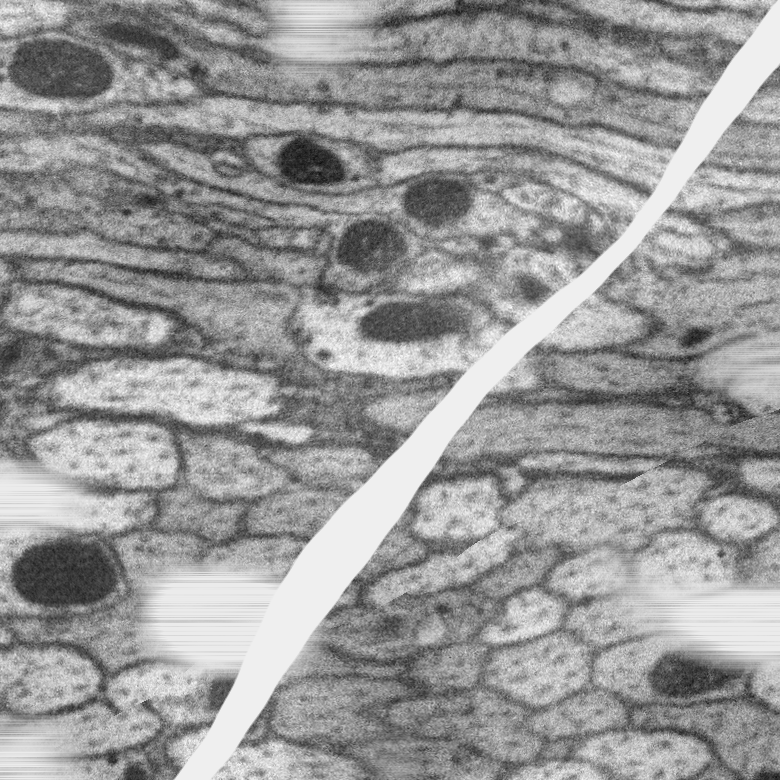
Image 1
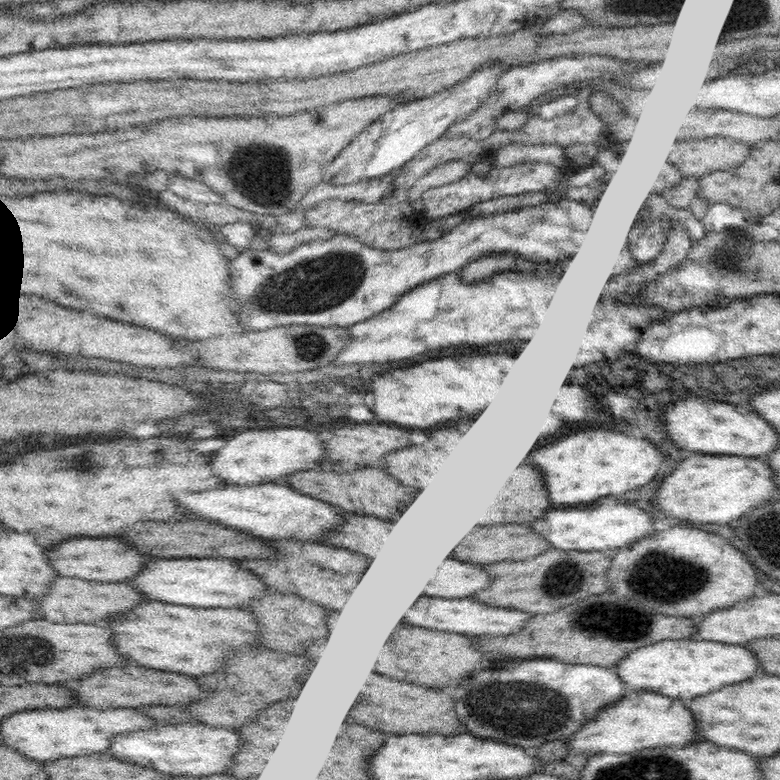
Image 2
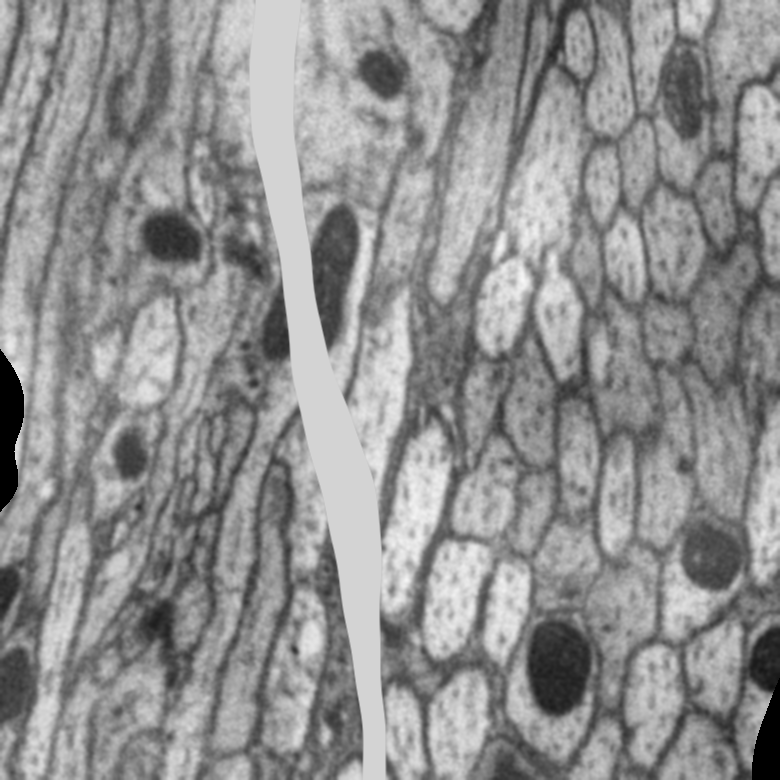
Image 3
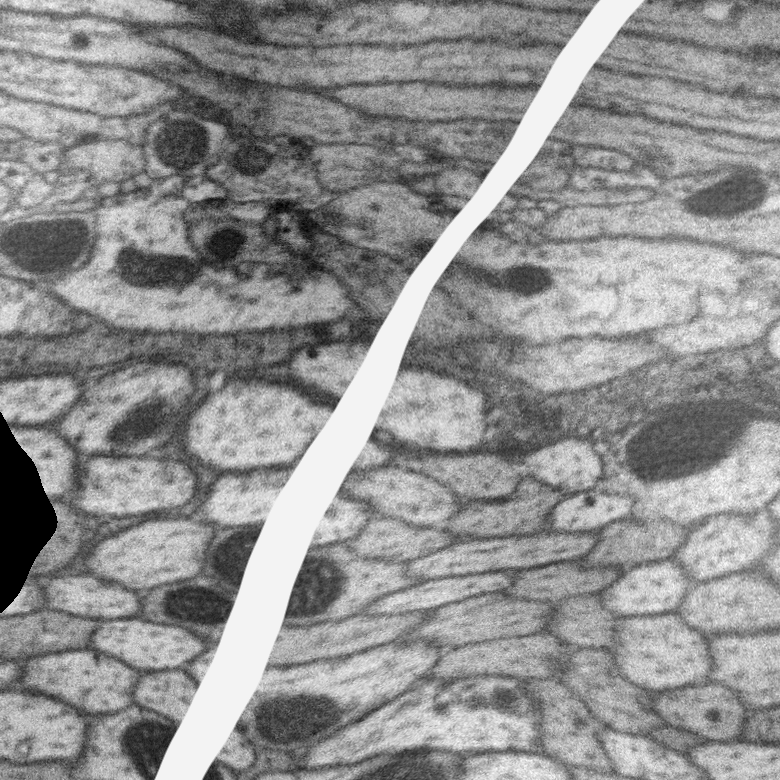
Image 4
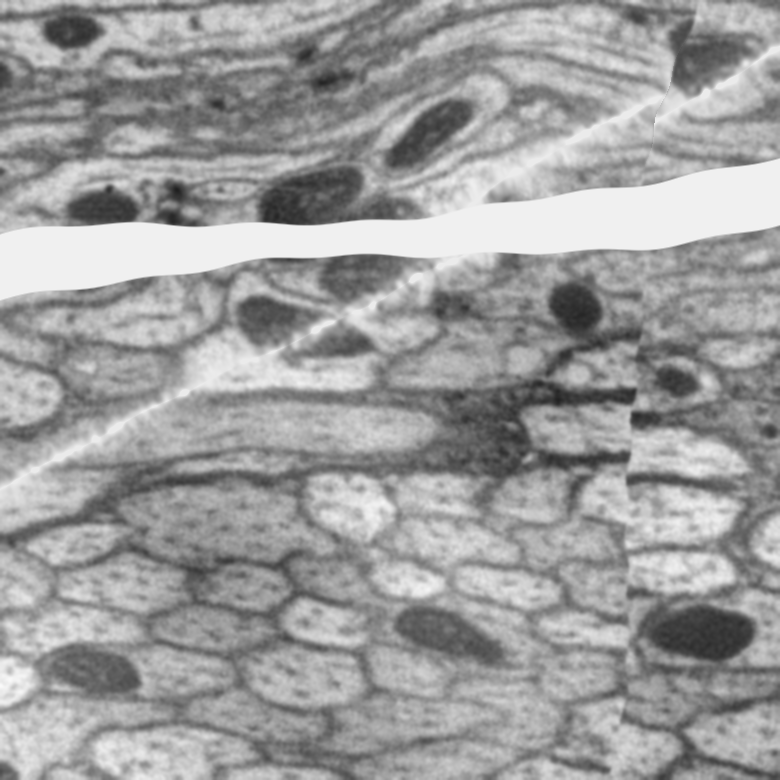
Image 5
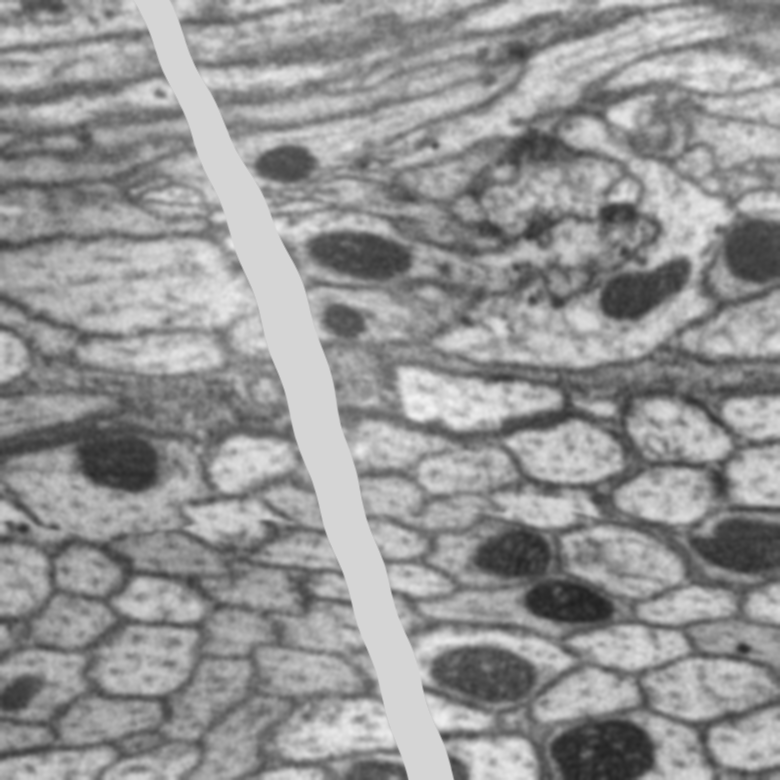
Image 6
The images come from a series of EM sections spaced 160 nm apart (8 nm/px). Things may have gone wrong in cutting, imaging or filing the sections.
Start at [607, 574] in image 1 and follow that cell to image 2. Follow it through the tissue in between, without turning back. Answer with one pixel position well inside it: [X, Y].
[97, 560]

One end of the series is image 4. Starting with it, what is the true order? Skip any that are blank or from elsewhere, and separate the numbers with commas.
4, 6, 2, 3, 1, 5

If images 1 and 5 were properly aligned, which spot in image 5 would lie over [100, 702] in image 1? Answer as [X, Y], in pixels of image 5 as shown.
[665, 752]

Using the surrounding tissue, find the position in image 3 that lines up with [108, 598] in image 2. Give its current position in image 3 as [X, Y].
[633, 155]

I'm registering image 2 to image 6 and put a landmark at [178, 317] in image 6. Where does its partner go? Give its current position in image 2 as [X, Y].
[186, 317]

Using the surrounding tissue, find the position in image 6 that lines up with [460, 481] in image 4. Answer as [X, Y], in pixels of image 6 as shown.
[388, 447]

